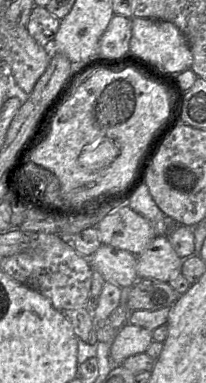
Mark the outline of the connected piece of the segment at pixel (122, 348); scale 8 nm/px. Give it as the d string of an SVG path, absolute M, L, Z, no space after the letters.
M131 323L125 324L111 343L110 356L114 365L122 365L128 357L145 353L152 341L150 330Z

